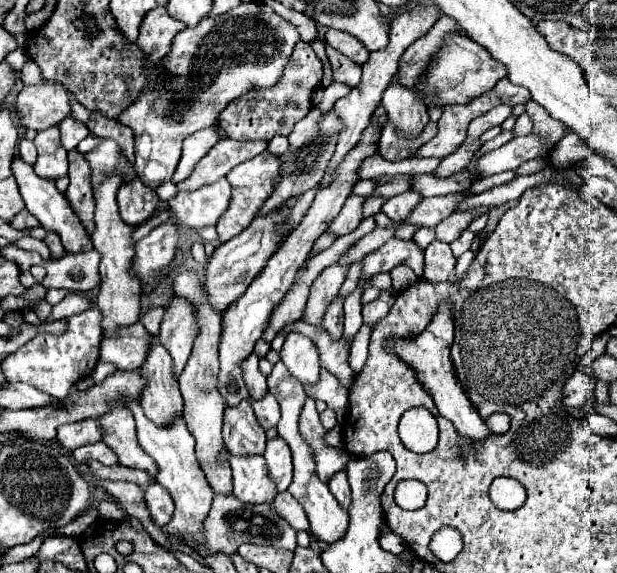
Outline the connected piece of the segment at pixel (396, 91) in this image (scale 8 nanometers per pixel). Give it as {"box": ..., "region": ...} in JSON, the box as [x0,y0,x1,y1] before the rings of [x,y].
{"box":[381,77,427,131],"region":[[[393,77],[381,99],[389,121],[399,123],[401,131],[421,131],[427,123],[425,97],[415,87],[405,87],[399,77]]]}

